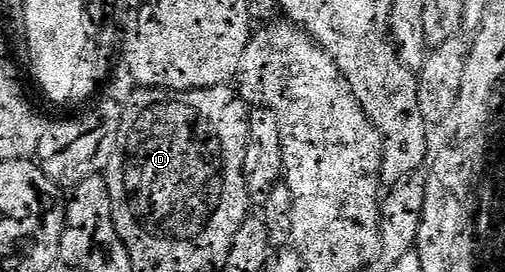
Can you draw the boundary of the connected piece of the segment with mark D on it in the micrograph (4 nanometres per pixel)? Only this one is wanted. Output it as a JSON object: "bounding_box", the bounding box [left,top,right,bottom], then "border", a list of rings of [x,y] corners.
{"bounding_box":[112,87,222,237],"border":[[[143,87],[135,90],[137,93],[127,102],[123,102],[122,108],[124,115],[122,117],[122,123],[120,124],[120,130],[118,131],[118,147],[114,151],[112,157],[128,157],[128,161],[122,161],[122,163],[128,163],[128,167],[122,167],[122,185],[124,185],[124,191],[134,191],[136,195],[124,195],[126,197],[126,205],[128,205],[128,211],[130,211],[130,217],[132,221],[124,221],[120,223],[118,227],[144,227],[146,231],[154,233],[154,235],[168,235],[168,237],[192,237],[196,235],[206,219],[210,217],[210,213],[218,213],[218,201],[220,201],[220,195],[222,195],[222,183],[216,183],[218,177],[220,177],[220,169],[222,169],[222,155],[220,155],[220,141],[218,141],[218,135],[214,131],[214,127],[196,111],[196,109],[190,109],[186,105],[170,105],[170,103],[156,103],[154,107],[154,89],[145,89]]]}

